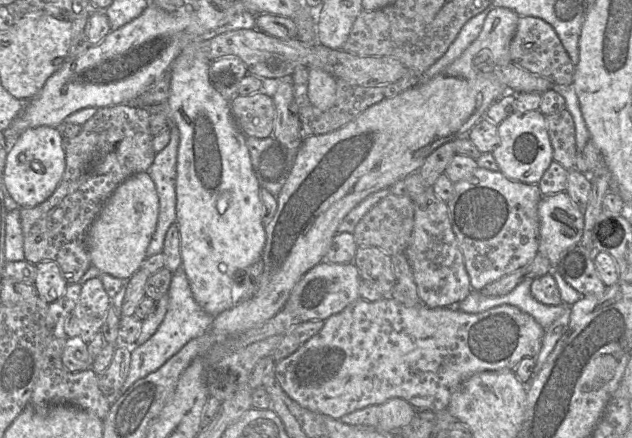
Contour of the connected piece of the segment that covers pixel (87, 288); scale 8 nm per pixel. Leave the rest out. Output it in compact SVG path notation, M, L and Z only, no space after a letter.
M99 277L82 284L79 299L65 323L69 338L80 337L86 344L101 331L105 322L111 298L106 293Z

